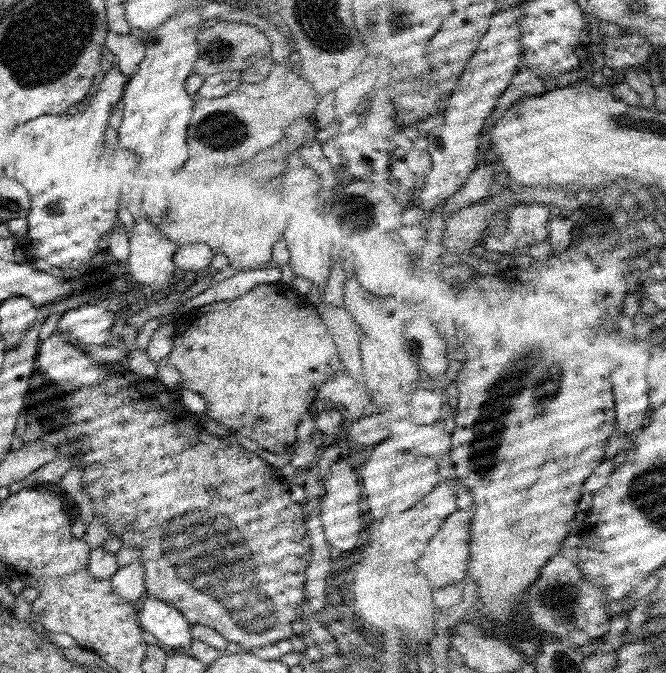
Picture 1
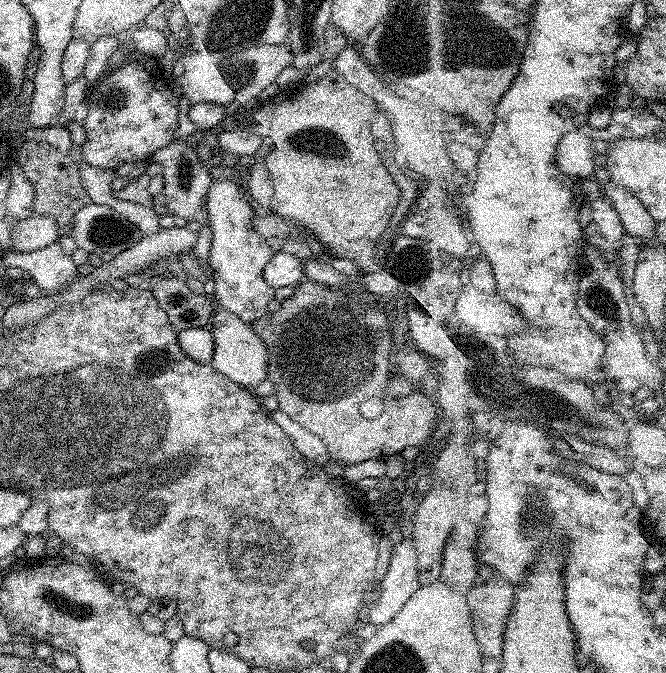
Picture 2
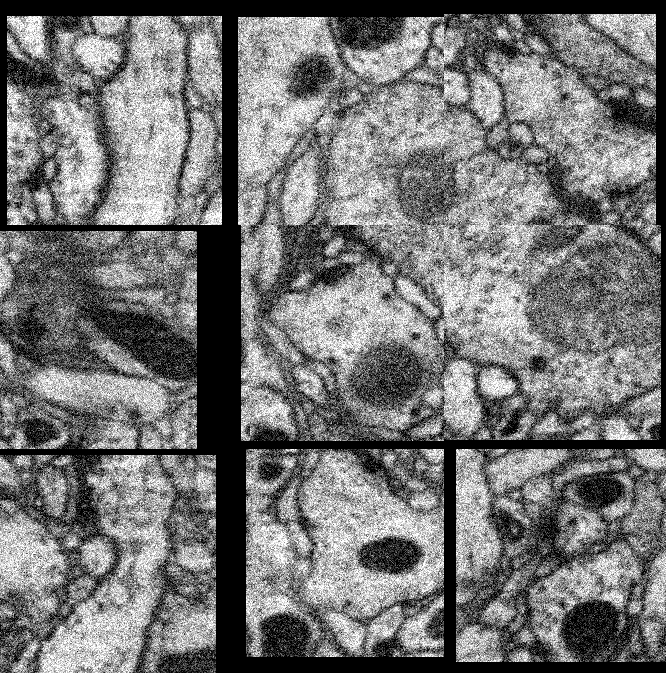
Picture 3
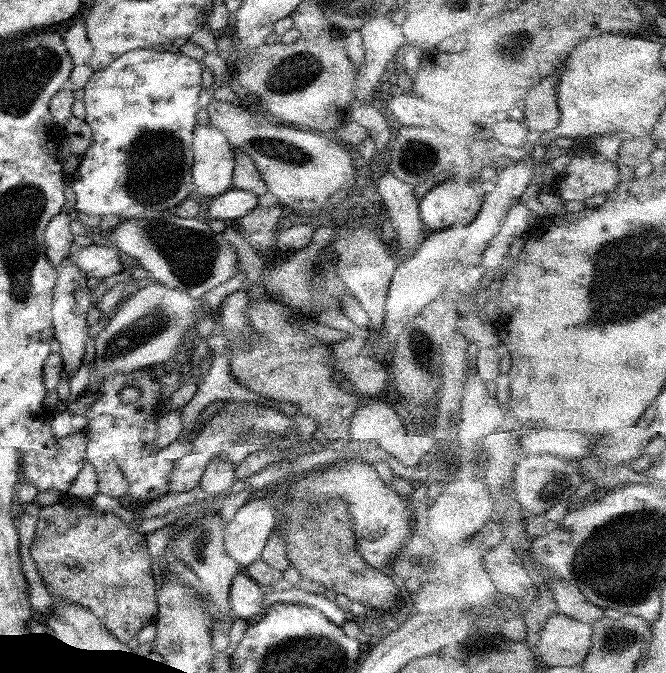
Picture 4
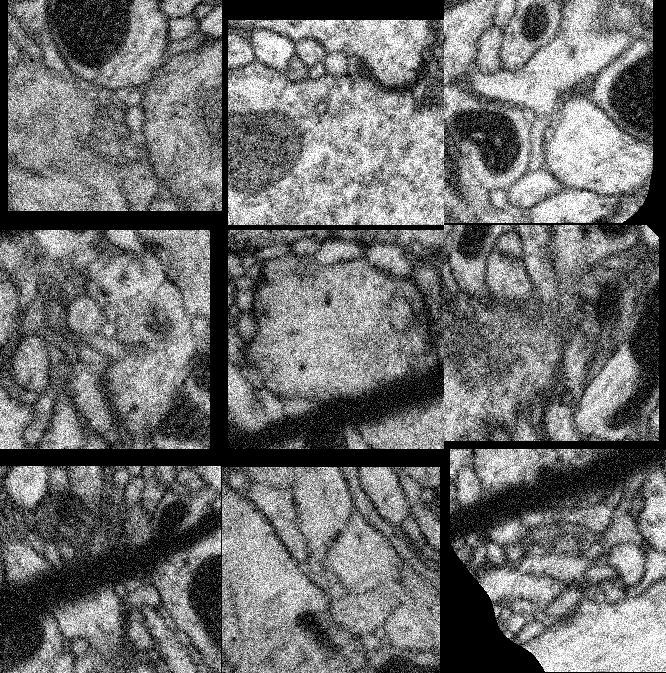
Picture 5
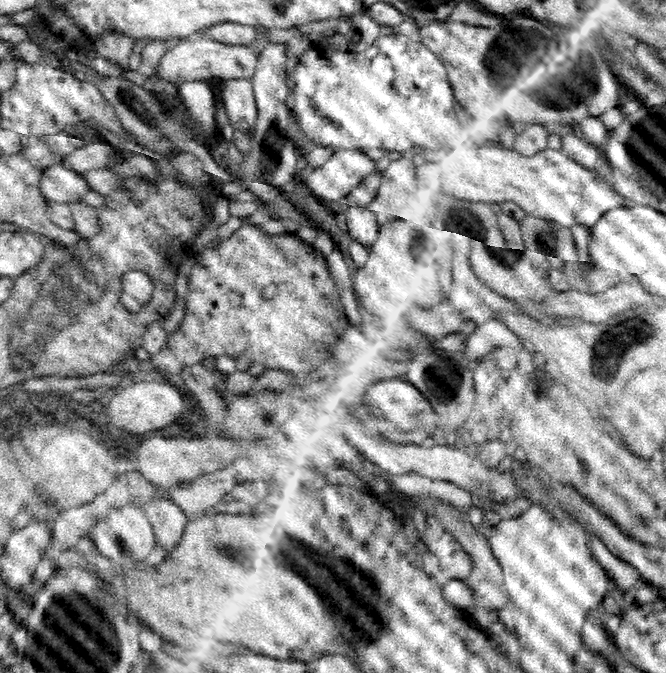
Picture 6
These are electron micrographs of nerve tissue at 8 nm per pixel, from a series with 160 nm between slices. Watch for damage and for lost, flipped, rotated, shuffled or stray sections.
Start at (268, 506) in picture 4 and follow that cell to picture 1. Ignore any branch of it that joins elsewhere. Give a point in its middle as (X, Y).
(167, 624)

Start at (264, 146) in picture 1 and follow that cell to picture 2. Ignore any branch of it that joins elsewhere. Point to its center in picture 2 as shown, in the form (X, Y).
(312, 144)

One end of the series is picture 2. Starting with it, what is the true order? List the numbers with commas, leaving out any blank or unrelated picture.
2, 3, 5, 1, 6, 4

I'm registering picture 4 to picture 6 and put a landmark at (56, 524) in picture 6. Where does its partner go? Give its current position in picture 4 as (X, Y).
(508, 555)

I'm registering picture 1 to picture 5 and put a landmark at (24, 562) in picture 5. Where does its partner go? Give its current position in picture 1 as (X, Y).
(155, 290)

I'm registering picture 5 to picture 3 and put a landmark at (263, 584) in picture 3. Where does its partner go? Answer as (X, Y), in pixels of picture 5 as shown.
(153, 331)

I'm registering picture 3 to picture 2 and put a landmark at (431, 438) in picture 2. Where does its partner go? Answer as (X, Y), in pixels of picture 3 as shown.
(276, 293)

